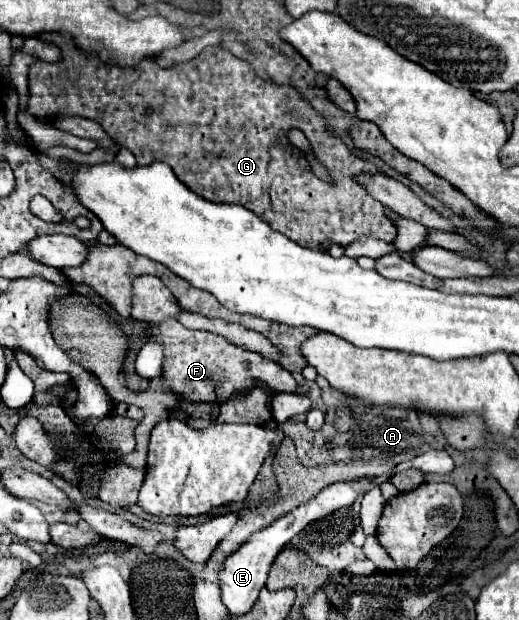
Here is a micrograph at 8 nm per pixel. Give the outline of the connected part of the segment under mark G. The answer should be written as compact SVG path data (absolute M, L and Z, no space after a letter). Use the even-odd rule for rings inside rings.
M44 32L42 40L56 44L62 50L62 62L48 64L36 60L36 64L30 68L28 112L34 118L50 122L64 114L92 118L110 134L116 144L128 148L136 156L136 162L140 166L152 164L154 160L170 164L174 174L192 192L210 202L230 202L252 210L274 230L282 232L302 248L314 250L318 246L318 250L328 250L332 244L348 246L362 234L380 238L384 242L392 242L396 238L394 224L384 214L384 206L368 196L368 192L354 178L362 172L376 174L378 170L362 158L354 156L340 138L334 138L330 132L326 132L324 118L312 110L312 106L298 94L298 90L290 86L276 86L258 78L248 62L232 56L220 46L206 48L206 52L200 52L200 56L190 62L174 66L174 70L164 70L152 58L126 68L114 62L102 62L96 54L80 52L80 48L74 44L74 36L68 36L68 32ZM146 106L152 106L154 112L146 114ZM290 128L300 128L306 134L310 144L314 144L316 158L328 168L334 182L324 182L312 174L306 154L302 150L298 152L288 142L286 134Z

